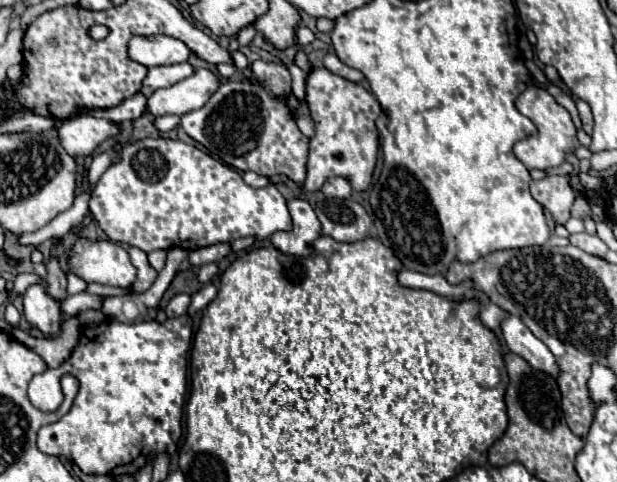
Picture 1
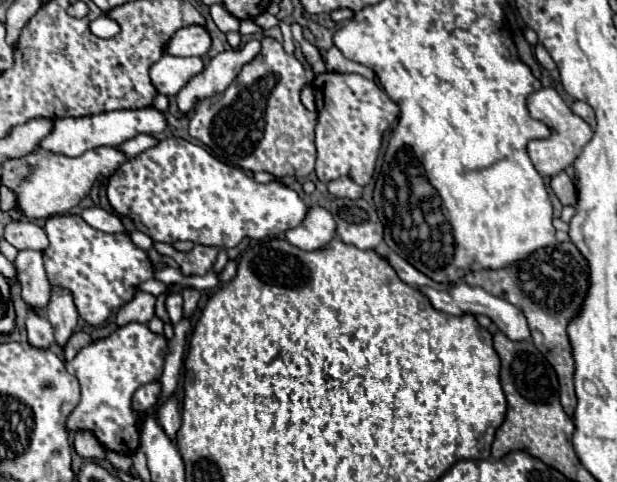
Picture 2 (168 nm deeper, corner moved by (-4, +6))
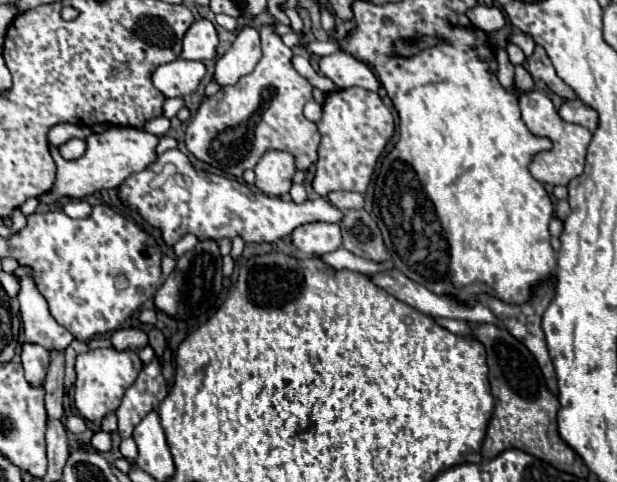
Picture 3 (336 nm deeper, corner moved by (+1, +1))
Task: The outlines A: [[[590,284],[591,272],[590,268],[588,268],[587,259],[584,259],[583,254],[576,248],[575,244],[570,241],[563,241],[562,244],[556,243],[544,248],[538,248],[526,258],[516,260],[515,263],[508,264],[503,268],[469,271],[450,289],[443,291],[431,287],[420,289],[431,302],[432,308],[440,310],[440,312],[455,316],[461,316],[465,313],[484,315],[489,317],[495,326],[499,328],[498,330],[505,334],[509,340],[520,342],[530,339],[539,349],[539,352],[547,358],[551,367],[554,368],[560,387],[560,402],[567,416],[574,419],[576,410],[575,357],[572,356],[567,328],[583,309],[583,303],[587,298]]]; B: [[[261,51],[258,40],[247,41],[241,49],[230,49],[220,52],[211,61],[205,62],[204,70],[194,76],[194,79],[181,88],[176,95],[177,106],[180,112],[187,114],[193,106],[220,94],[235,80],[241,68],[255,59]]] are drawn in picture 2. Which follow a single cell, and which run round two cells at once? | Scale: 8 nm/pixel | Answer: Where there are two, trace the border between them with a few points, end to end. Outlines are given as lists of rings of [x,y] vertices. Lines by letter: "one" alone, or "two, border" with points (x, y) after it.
A: two, border (460, 280), (470, 285), (478, 285), (515, 305), (527, 320), (531, 339)
B: one

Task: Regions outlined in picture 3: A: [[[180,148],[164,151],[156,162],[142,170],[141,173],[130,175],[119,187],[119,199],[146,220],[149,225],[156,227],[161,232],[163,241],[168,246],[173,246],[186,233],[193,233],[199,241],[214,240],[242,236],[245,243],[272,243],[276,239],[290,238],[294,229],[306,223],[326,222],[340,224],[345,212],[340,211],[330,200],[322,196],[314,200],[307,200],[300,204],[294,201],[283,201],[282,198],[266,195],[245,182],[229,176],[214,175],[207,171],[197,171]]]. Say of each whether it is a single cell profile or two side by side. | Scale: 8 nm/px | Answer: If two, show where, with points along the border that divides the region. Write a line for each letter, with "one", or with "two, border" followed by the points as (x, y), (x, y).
A: one

